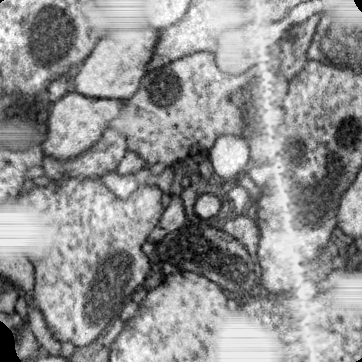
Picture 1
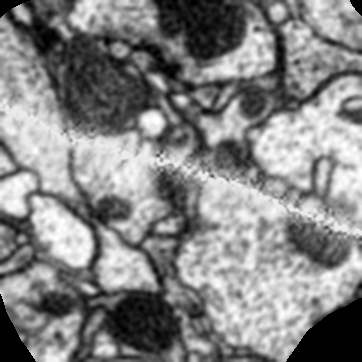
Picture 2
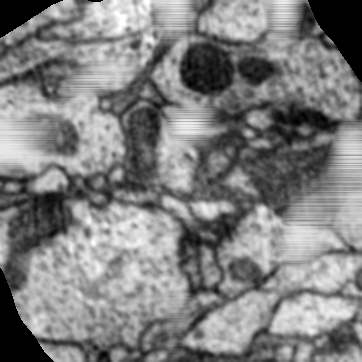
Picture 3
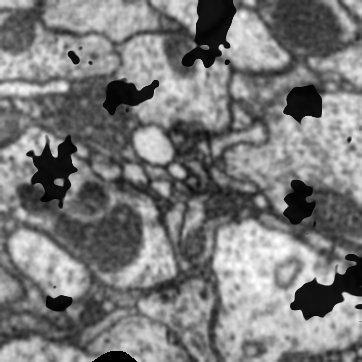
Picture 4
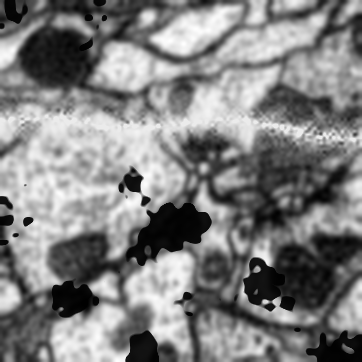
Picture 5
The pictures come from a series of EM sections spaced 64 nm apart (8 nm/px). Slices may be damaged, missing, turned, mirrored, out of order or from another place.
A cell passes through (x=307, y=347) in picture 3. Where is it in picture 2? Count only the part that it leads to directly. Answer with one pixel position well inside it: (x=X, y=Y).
(x=20, y=257)

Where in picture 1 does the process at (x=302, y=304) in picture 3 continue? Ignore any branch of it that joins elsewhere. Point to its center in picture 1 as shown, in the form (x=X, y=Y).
(x=111, y=72)

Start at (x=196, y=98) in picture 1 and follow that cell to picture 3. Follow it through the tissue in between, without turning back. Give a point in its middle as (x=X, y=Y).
(x=259, y=244)

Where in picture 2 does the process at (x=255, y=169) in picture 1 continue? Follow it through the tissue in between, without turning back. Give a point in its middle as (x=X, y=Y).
(x=160, y=80)

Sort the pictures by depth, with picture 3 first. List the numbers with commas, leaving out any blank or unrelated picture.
3, 5, 2, 4, 1

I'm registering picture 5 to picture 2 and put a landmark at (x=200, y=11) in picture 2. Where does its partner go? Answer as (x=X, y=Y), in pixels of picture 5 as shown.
(x=324, y=271)

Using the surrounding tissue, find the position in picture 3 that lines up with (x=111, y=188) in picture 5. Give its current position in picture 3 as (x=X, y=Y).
(x=109, y=257)

